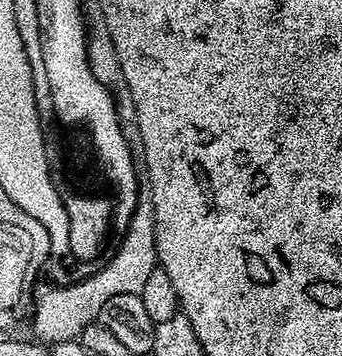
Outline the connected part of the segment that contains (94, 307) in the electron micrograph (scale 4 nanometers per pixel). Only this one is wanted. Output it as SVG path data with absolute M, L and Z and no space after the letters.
M151 188L139 189L136 209L128 223L126 234L120 247L108 260L99 265L100 268L84 284L84 320L95 321L101 315L102 305L114 294L139 294L142 286L146 286L146 278L158 266L156 258L156 235L154 234L154 202Z

